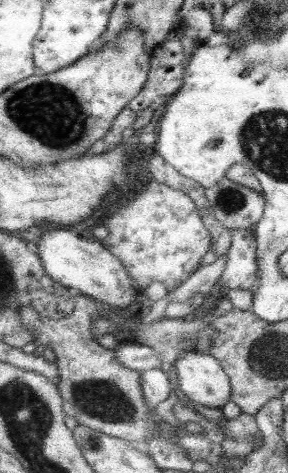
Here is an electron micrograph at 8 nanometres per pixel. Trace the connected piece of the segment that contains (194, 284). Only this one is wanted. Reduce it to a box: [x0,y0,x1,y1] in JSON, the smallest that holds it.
[165,254,227,303]

